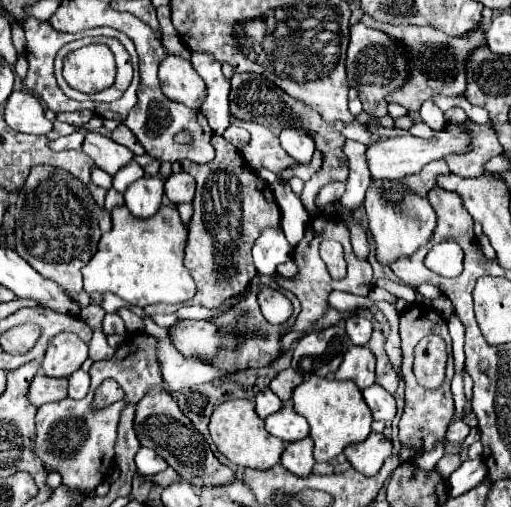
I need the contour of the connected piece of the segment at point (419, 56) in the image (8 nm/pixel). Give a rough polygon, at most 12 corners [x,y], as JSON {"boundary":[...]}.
{"boundary":[[362,22],[412,50],[410,80],[388,102],[418,112],[432,96],[464,96],[468,54],[484,30]]}

